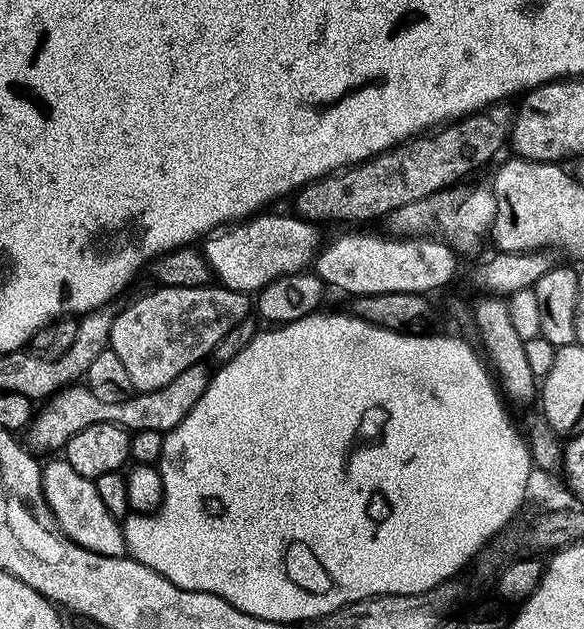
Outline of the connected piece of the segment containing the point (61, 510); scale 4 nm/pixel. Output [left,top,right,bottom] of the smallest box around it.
[41,458,127,557]

